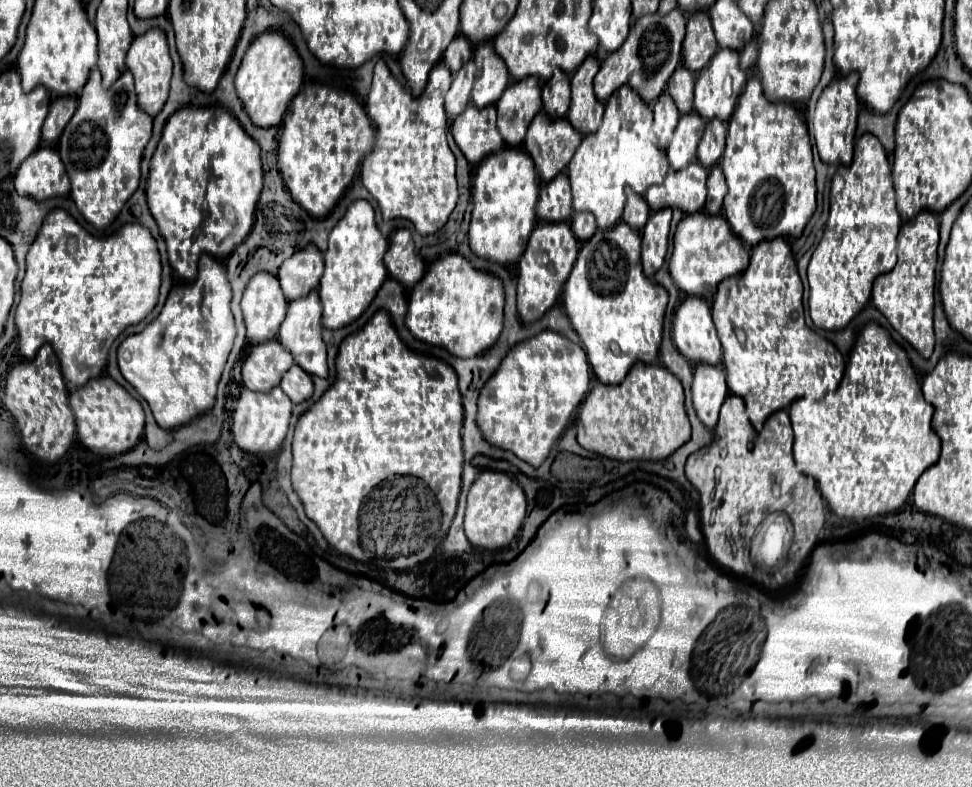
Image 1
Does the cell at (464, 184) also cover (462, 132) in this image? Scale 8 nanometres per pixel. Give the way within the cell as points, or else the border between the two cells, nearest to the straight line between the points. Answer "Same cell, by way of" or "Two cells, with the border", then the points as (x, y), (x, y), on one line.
Two cells, with the border (449, 130), (452, 132), (455, 142), (457, 142), (459, 148), (461, 148), (461, 152), (463, 152), (464, 157), (467, 158), (467, 160), (473, 166)

